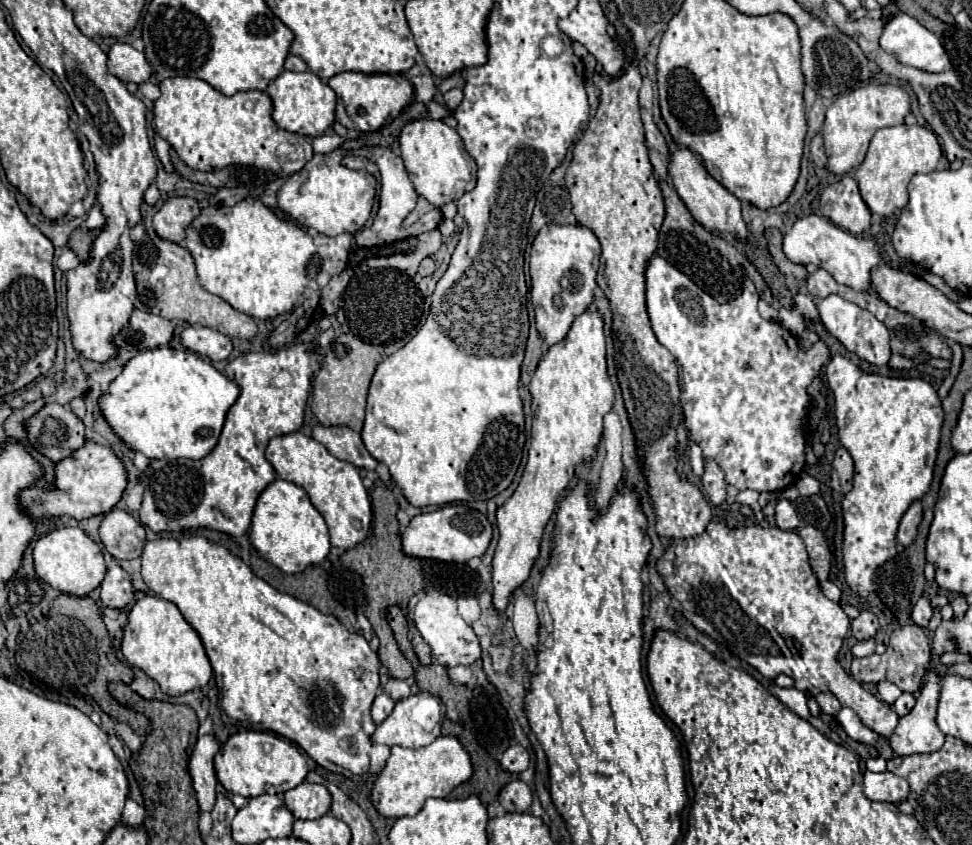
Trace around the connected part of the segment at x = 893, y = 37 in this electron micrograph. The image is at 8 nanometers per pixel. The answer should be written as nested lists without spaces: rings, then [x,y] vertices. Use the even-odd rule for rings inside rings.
[[[896,14],[884,26],[880,46],[900,64],[926,72],[944,72],[950,62],[940,40],[908,14]]]

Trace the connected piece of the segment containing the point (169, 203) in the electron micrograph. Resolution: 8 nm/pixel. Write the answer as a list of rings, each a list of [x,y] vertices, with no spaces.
[[[172,196],[164,200],[162,208],[154,214],[152,224],[160,238],[180,244],[186,236],[186,228],[200,214],[198,202],[188,196]]]

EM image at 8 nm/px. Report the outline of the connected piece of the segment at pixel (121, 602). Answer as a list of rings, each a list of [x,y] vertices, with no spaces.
[[[120,566],[108,568],[108,572],[100,584],[100,602],[104,606],[120,610],[120,608],[128,606],[132,602],[132,598],[134,598],[134,590],[132,590],[130,576]]]

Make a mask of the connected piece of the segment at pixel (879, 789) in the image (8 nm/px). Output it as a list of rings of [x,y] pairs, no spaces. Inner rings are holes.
[[[864,772],[864,794],[878,802],[902,802],[908,798],[910,786],[892,772]]]

